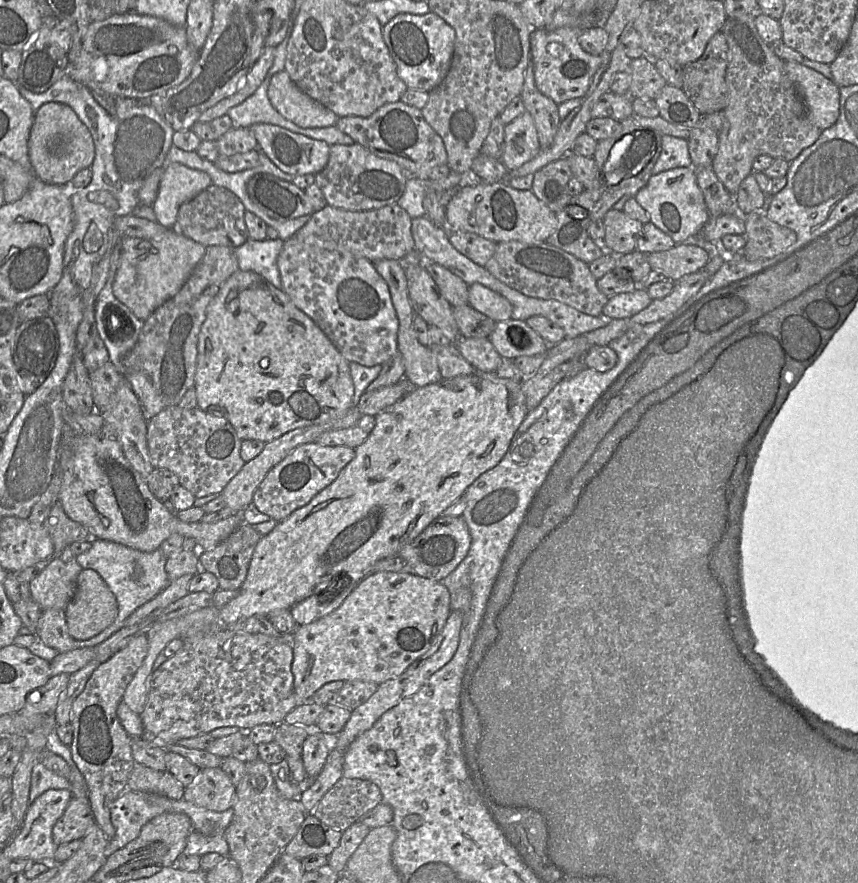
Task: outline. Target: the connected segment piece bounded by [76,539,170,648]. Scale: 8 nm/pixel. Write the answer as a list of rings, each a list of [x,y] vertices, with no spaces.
[[[92,539],[90,549],[77,555],[76,560],[83,569],[95,570],[103,578],[114,593],[118,604],[118,613],[113,623],[90,639],[76,640],[77,648],[96,647],[106,641],[123,627],[124,621],[137,608],[151,600],[170,584],[165,570],[167,558],[160,547],[153,552],[141,552],[118,543]]]

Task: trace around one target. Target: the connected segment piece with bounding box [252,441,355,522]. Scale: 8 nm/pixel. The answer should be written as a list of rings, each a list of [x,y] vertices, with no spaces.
[[[314,441],[301,444],[270,469],[254,491],[252,502],[261,513],[280,522],[333,482],[354,456],[355,449],[347,446],[324,446]]]

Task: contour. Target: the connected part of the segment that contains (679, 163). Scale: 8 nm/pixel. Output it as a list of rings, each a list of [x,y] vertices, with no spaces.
[[[662,135],[661,152],[652,169],[652,175],[676,167],[693,167],[688,150],[688,140]]]

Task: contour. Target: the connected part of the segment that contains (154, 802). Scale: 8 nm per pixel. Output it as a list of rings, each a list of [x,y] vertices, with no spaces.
[[[126,789],[116,800],[111,803],[110,815],[111,822],[115,828],[115,835],[112,839],[108,840],[107,857],[136,839],[139,836],[142,827],[146,823],[163,813],[186,814],[192,822],[192,830],[200,829],[205,822],[213,822],[218,826],[218,835],[224,835],[224,832],[234,815],[234,809],[232,807],[224,810],[223,812],[215,812],[198,807],[184,799],[174,800],[165,796],[152,795],[150,796],[150,799],[146,800],[145,794],[150,793],[141,793]]]

